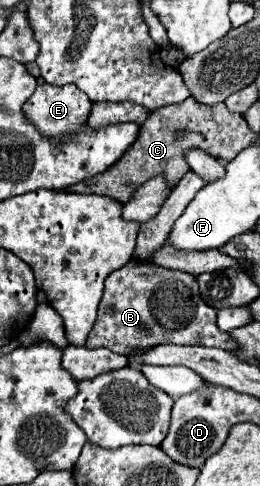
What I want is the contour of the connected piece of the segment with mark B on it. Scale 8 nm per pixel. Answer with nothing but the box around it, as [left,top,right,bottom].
[84,261,232,355]

